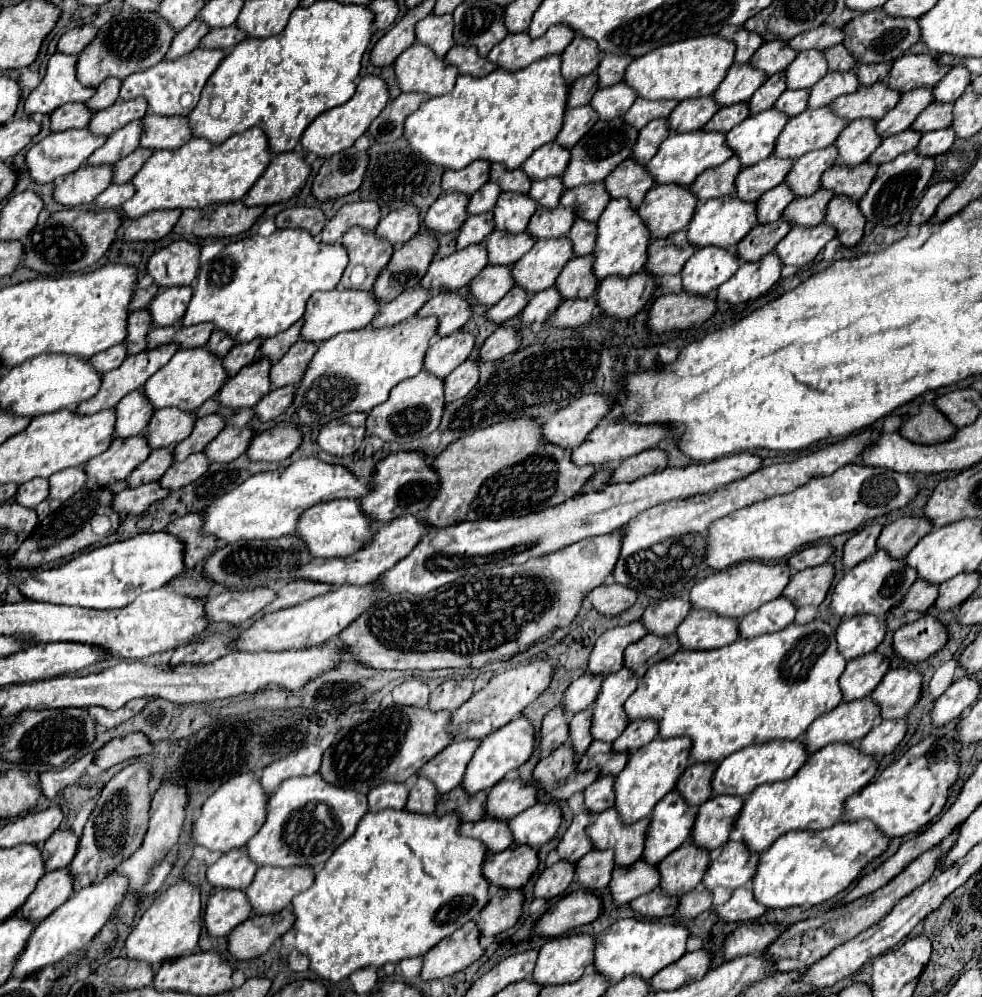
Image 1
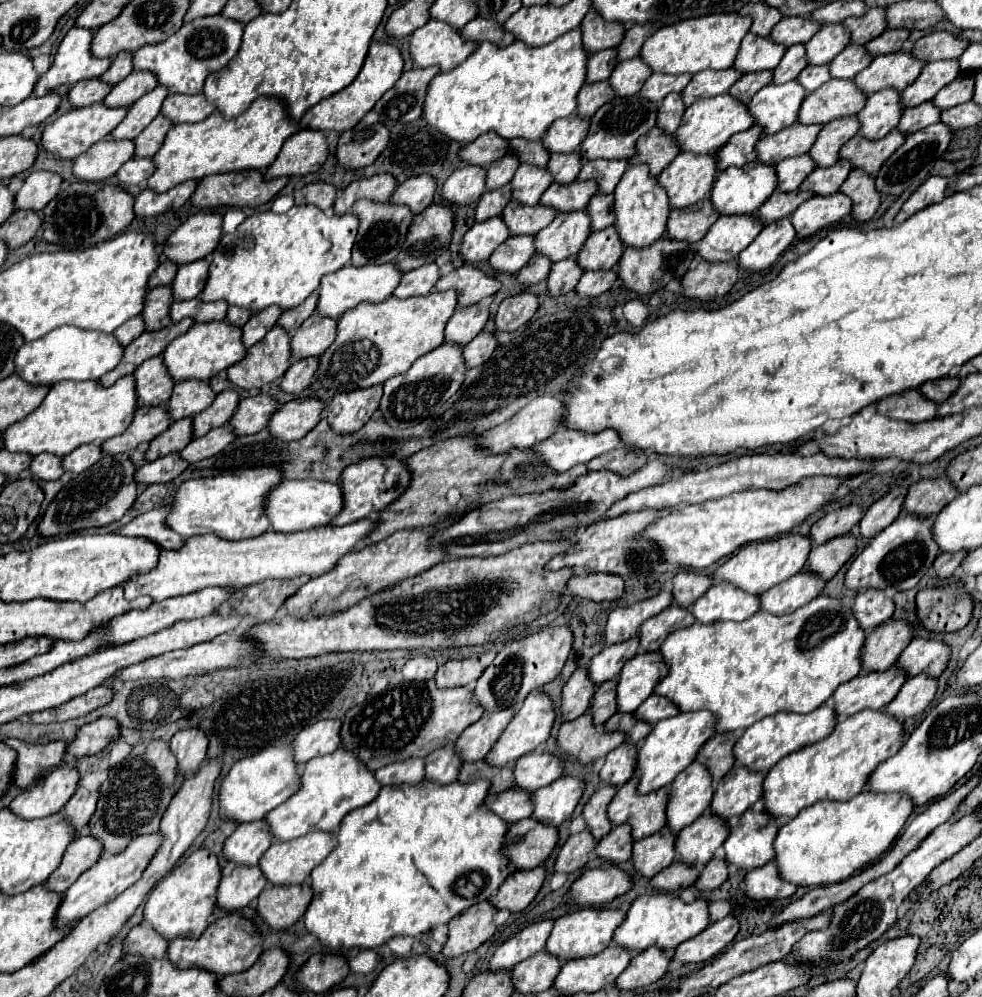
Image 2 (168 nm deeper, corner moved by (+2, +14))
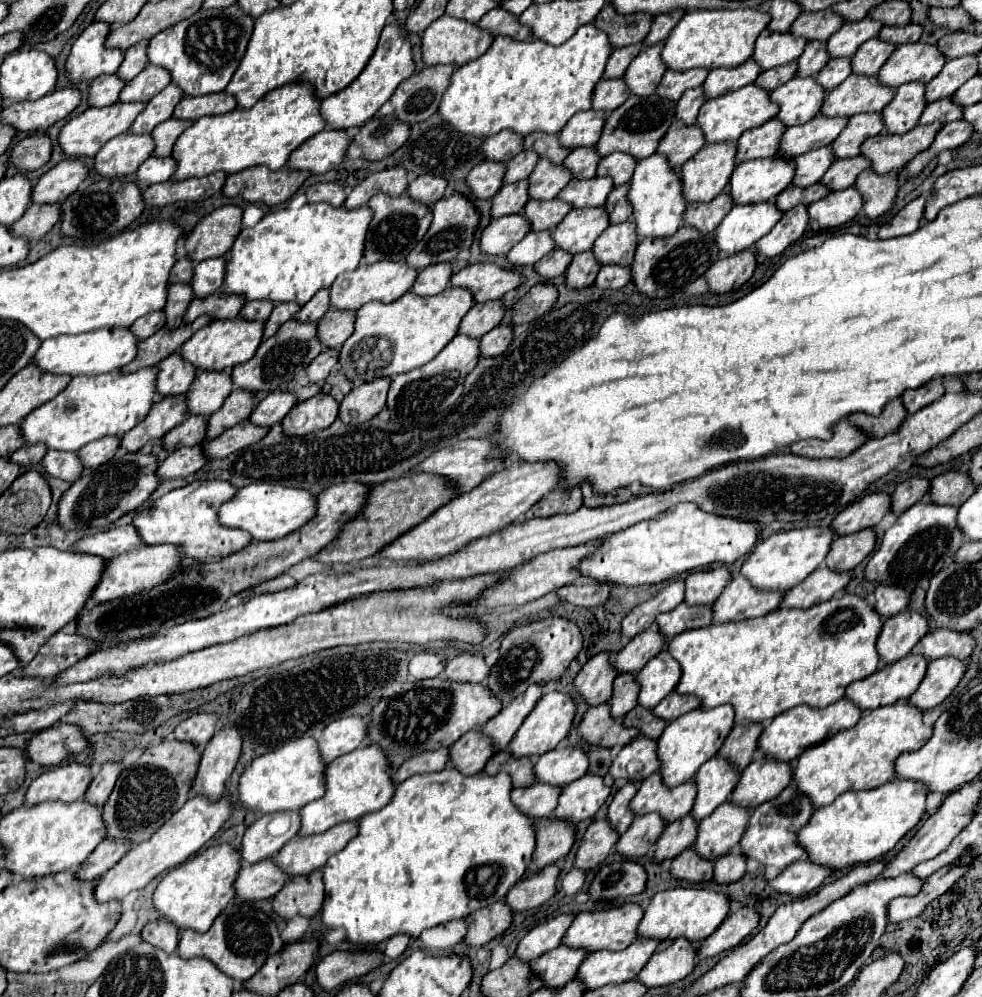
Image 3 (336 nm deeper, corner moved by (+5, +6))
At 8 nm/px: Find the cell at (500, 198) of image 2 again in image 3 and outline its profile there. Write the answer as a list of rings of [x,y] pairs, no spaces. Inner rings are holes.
[[[520,180],[514,184],[504,184],[492,202],[492,218],[500,218],[506,214],[518,214],[528,202],[528,180]]]

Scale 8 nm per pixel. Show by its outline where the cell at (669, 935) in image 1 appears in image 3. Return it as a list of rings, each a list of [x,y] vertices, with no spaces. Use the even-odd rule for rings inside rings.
[[[672,888],[658,892],[650,906],[644,912],[644,918],[638,926],[638,936],[648,938],[688,938],[690,942],[702,942],[706,940],[728,916],[730,910],[730,898],[726,892],[716,890],[704,890],[704,888]]]

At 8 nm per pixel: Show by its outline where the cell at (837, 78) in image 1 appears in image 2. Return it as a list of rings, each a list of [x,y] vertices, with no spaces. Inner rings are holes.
[[[847,46],[841,54],[837,54],[829,62],[829,74],[831,78],[841,78],[841,80],[851,80],[855,74],[865,70],[871,64],[871,56],[865,52],[863,46]]]

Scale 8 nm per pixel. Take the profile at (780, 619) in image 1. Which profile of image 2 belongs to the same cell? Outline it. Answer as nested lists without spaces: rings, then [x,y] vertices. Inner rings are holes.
[[[799,572],[789,580],[777,584],[775,588],[763,592],[759,596],[759,610],[775,616],[791,614],[797,608],[811,602],[813,598],[817,598],[823,586],[825,582],[821,578],[811,576],[809,572]]]

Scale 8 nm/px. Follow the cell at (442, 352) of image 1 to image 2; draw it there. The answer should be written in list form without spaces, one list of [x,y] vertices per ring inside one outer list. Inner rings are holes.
[[[467,306],[457,308],[445,326],[445,342],[465,346],[469,344],[485,326],[489,318],[487,306]]]

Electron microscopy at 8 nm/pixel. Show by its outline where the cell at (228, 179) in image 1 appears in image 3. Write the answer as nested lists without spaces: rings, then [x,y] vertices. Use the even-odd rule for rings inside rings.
[[[290,82],[268,92],[252,108],[236,108],[228,114],[196,120],[176,142],[172,156],[178,160],[178,170],[172,180],[186,180],[190,174],[206,176],[218,170],[234,174],[258,164],[280,170],[300,144],[324,128],[326,122],[320,116],[320,98],[314,94],[314,86],[310,82]]]

